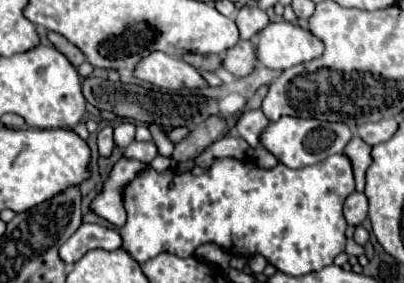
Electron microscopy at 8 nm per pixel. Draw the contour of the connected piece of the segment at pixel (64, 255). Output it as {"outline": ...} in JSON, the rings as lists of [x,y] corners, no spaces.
{"outline":[[[81,225],[63,245],[61,245],[61,259],[67,265],[73,265],[77,259],[81,259],[91,249],[119,249],[123,245],[123,239],[119,231],[107,229],[101,225]]]}

